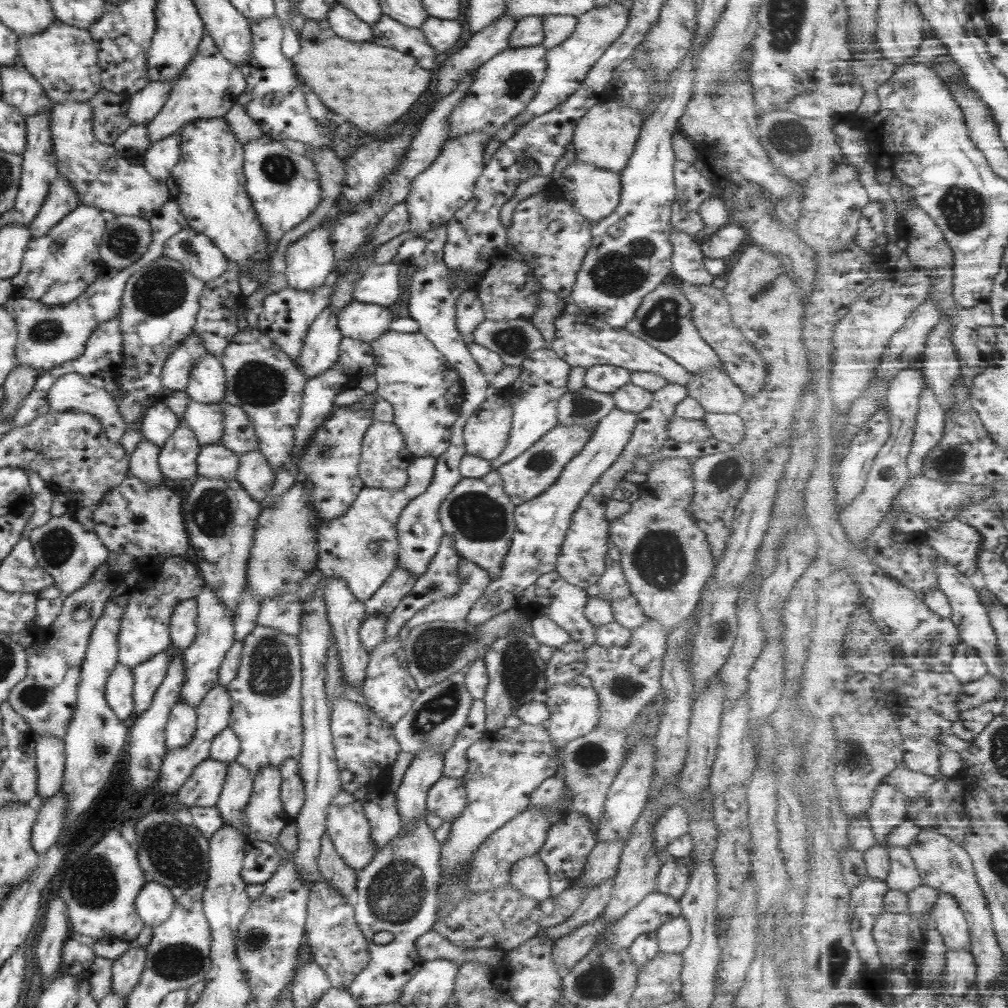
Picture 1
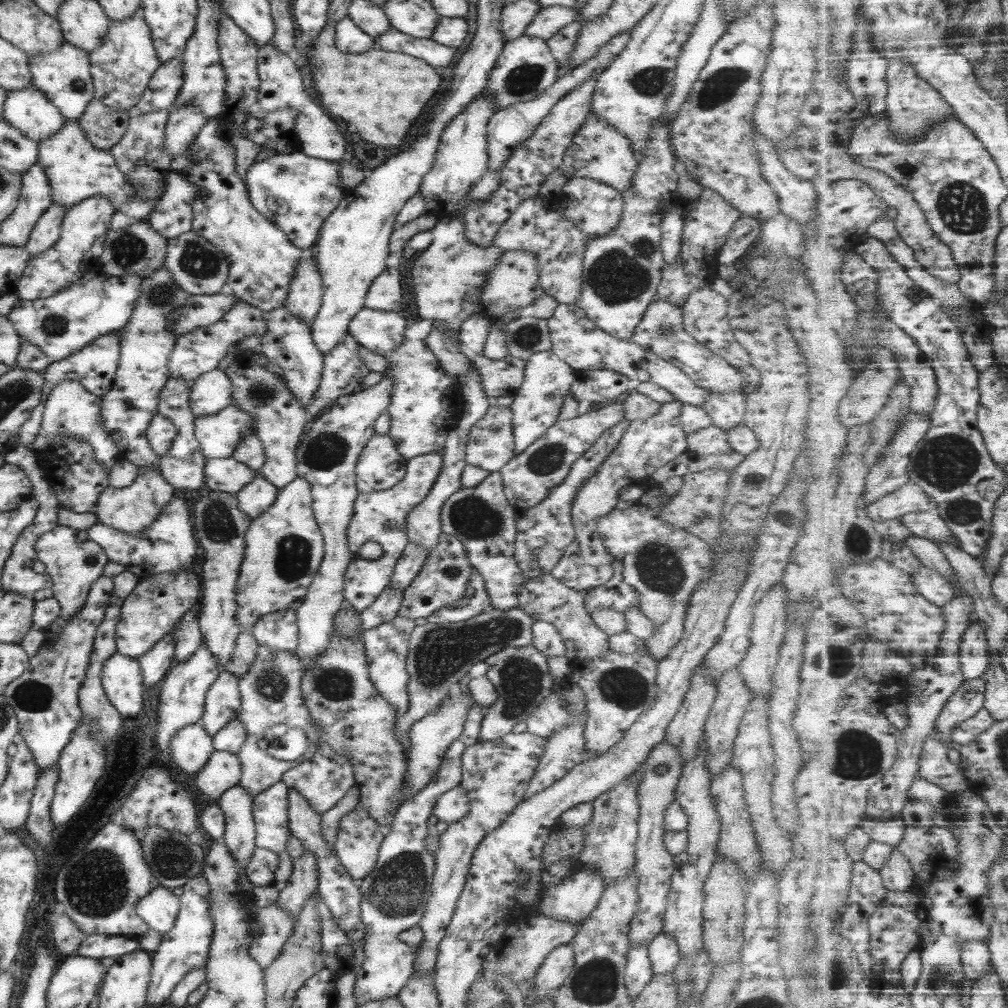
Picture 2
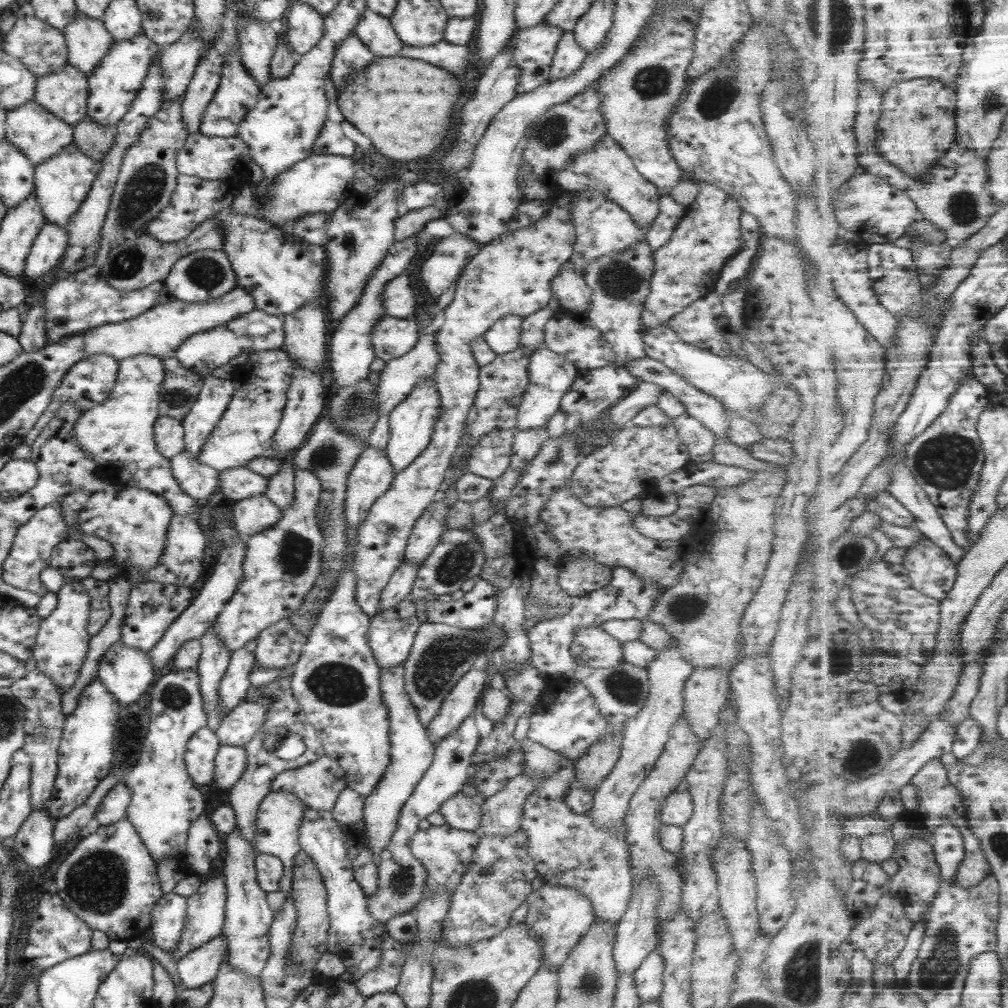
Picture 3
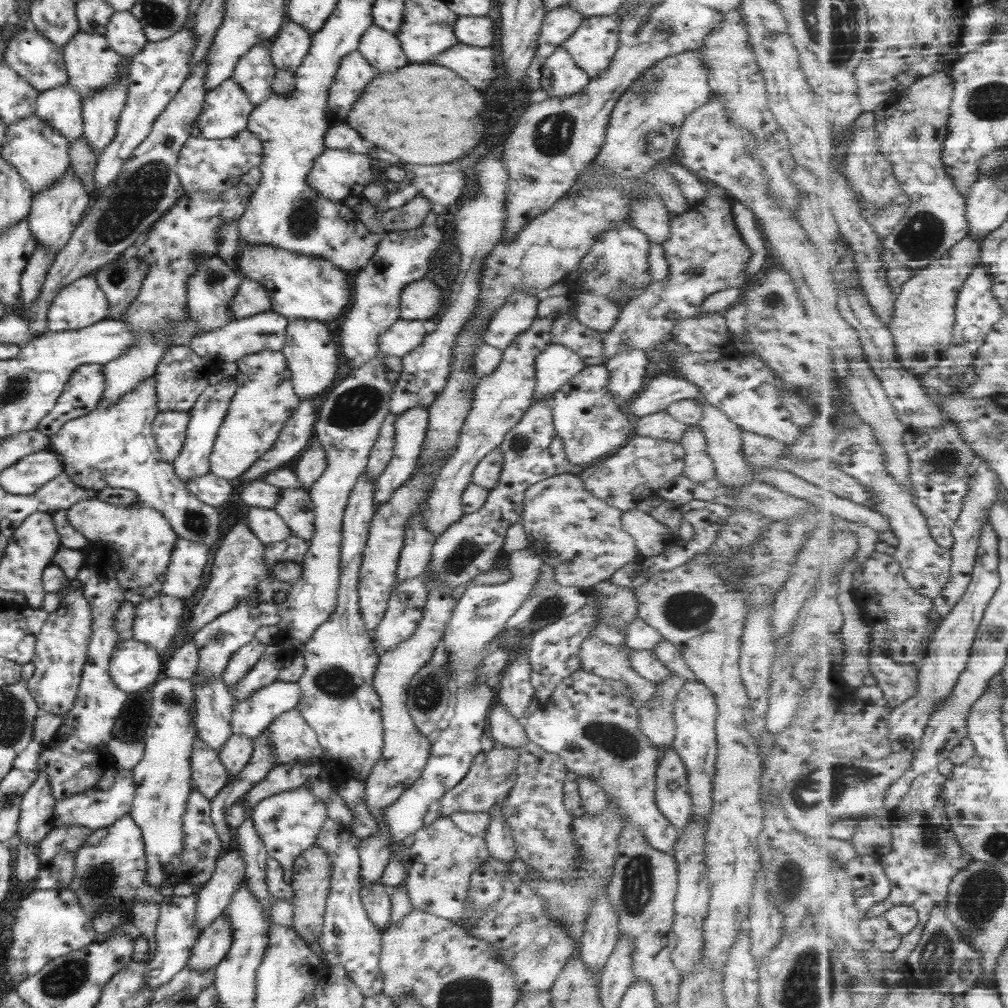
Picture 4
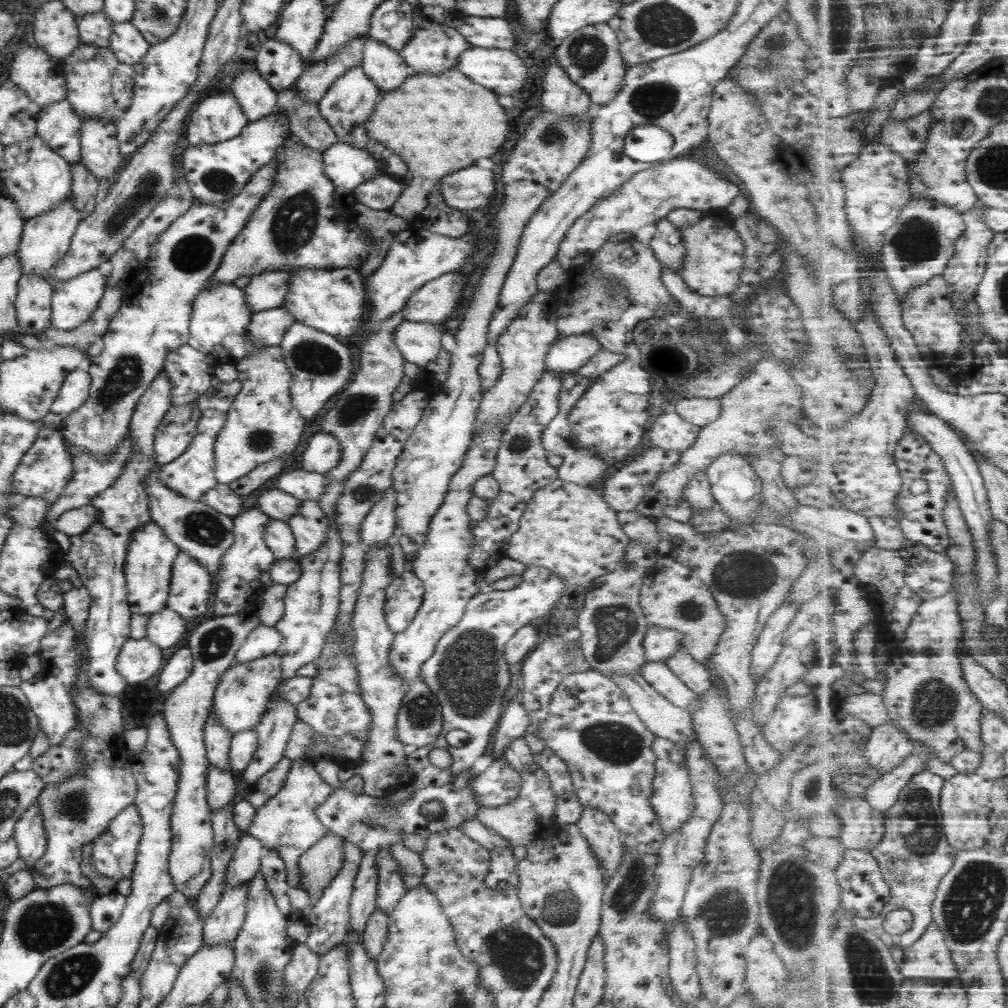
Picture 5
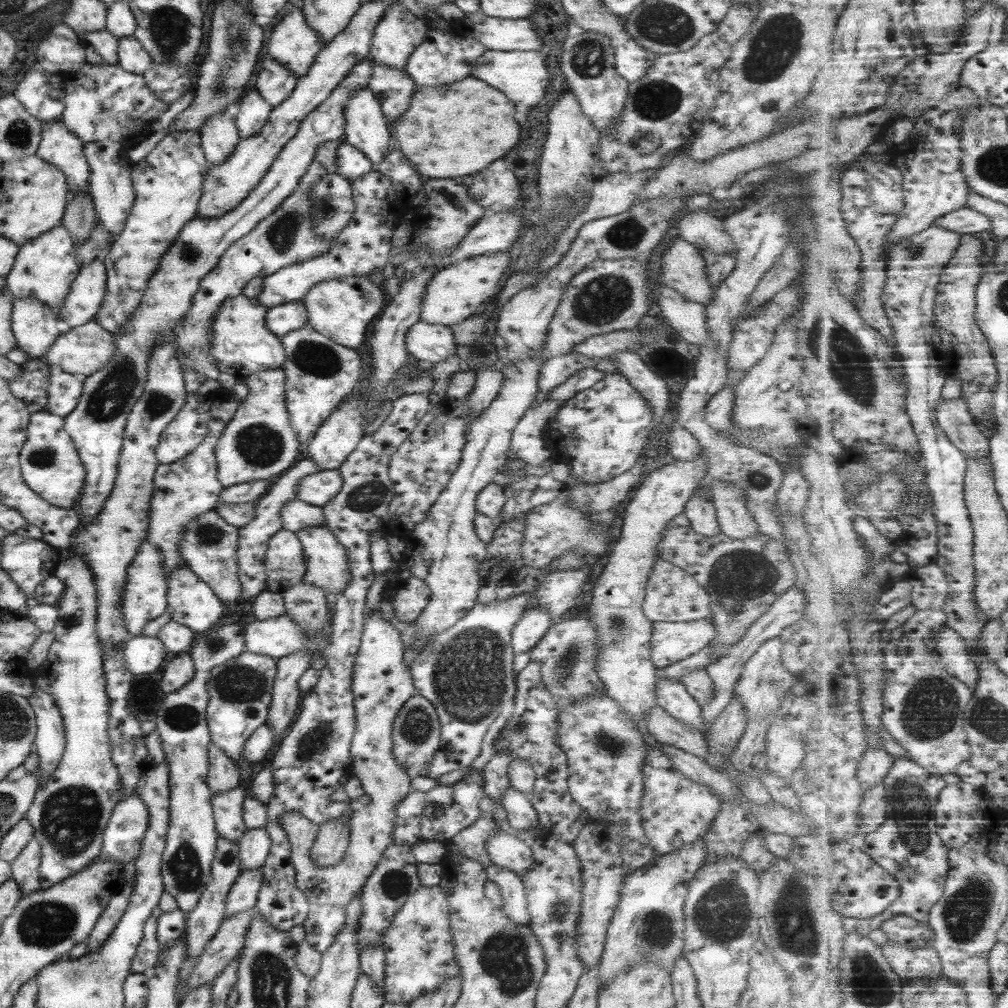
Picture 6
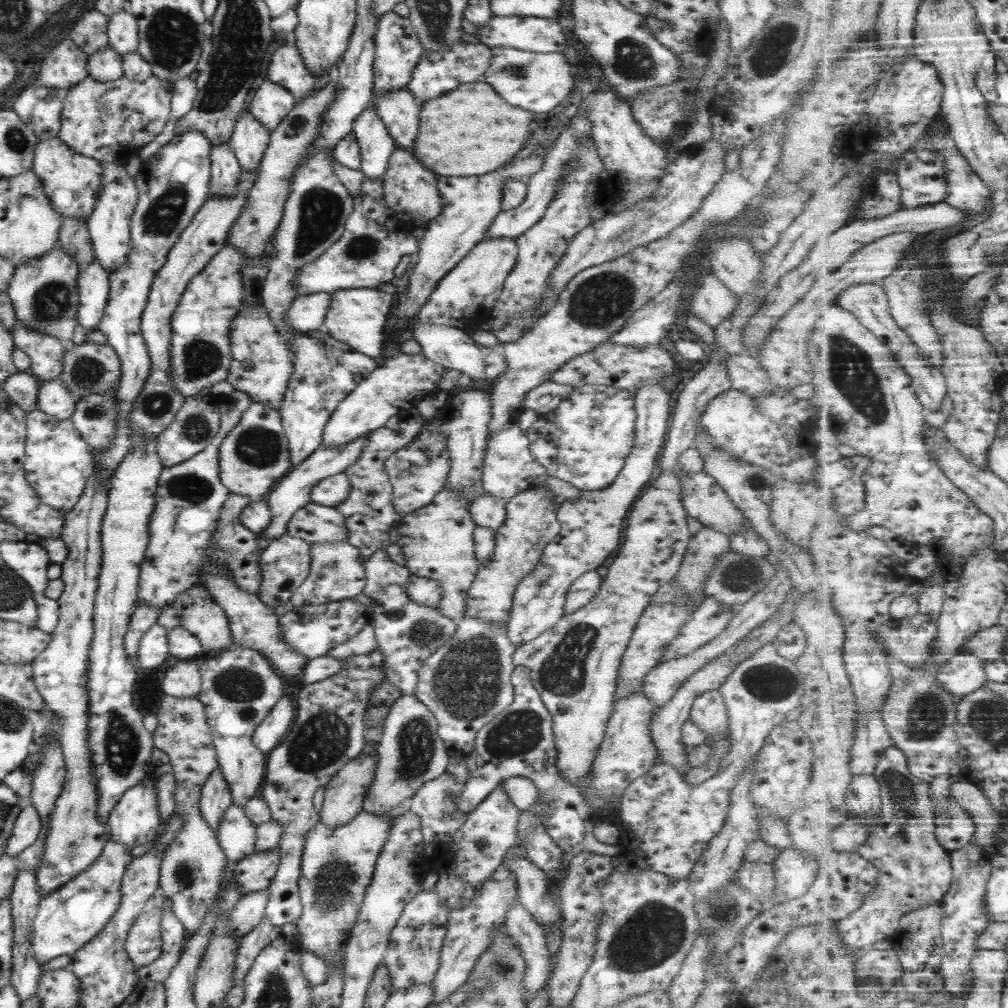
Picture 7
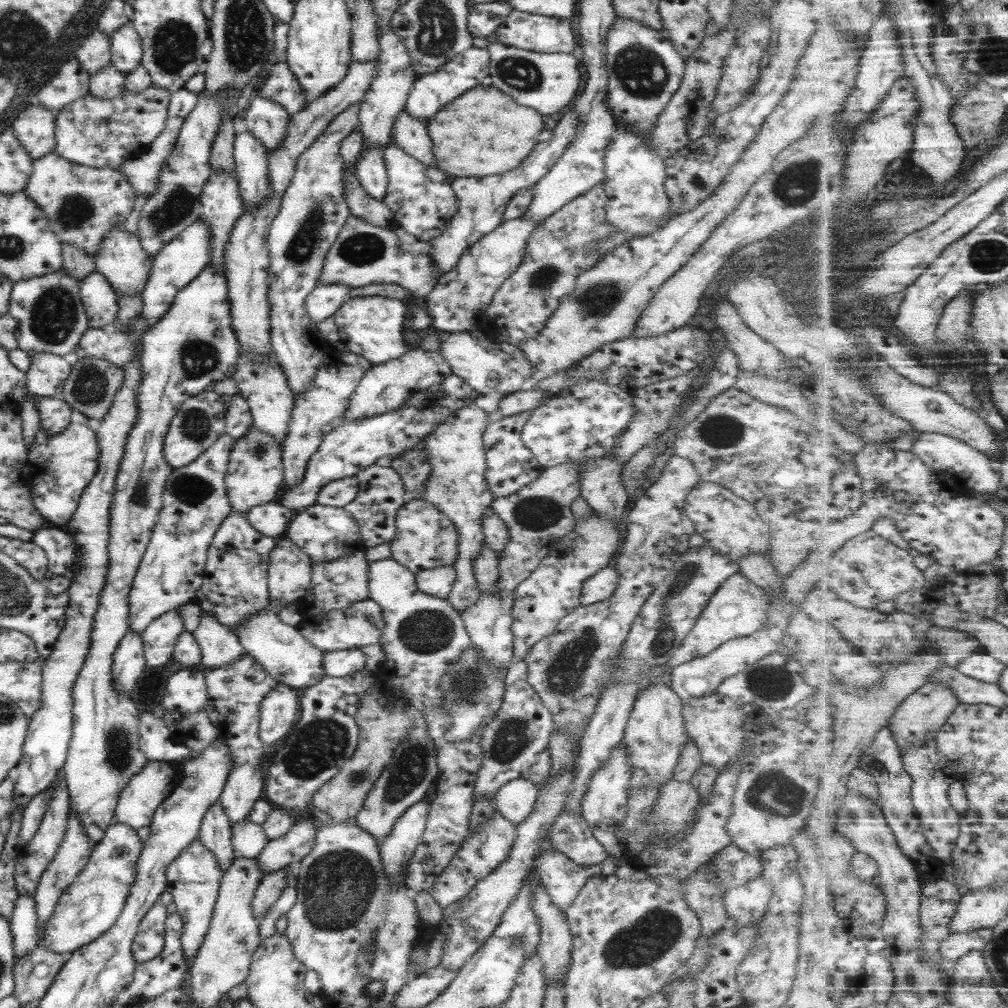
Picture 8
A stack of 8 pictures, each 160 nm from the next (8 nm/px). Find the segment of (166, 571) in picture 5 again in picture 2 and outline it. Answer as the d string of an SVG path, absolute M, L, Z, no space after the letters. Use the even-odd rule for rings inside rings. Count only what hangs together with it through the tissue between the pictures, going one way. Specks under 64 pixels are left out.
M142 466L138 469L133 482L124 489L105 488L98 495L92 512L96 522L110 526L115 530L122 530L129 536L142 536L142 532L157 518L160 510L173 498L173 487L167 484L159 472Z

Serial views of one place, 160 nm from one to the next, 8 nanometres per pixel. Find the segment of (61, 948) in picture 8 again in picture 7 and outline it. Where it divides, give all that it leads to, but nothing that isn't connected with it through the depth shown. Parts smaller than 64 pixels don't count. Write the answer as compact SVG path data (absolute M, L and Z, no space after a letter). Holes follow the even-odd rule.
M108 839L101 854L97 855L86 870L77 873L45 897L39 898L36 915L31 921L30 947L40 970L44 970L44 962L52 958L73 955L108 922L117 909L121 877L131 859L129 850Z

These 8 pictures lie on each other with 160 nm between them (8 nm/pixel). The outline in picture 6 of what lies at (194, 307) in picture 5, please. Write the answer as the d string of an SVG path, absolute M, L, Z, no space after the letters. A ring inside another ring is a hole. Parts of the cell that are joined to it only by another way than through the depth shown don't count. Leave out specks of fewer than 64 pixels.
M242 295L227 298L213 317L211 341L209 341L209 358L213 358L219 372L235 376L236 382L243 382L252 372L277 368L285 361L283 346L278 337L265 326L266 308L255 298Z

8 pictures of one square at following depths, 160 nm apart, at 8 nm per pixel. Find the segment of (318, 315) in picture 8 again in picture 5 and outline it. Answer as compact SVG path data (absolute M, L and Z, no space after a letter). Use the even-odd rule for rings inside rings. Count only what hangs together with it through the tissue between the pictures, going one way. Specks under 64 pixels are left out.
M282 307L252 313L246 330L247 340L260 347L279 346L283 333L293 322L291 314Z

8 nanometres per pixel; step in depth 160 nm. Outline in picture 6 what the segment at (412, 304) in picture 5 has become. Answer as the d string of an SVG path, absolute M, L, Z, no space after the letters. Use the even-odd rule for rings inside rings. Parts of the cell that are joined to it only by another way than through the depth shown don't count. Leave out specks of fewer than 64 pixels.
M495 251L461 259L437 270L431 281L425 284L425 291L421 295L419 321L448 327L469 319L479 304L495 295L497 281L507 268L509 268L508 251Z

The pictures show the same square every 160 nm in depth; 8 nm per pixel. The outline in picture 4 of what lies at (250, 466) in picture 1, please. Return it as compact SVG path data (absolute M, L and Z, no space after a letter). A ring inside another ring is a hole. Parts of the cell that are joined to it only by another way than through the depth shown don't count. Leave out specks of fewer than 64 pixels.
M249 507L245 522L253 536L264 545L281 542L290 536L287 525L273 509Z

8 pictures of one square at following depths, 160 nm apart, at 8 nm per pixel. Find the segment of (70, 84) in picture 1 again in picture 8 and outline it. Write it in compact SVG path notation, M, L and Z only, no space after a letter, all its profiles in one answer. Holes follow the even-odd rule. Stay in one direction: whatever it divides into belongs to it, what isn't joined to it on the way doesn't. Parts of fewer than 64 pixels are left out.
M54 152L32 161L24 193L47 216L47 228L63 244L70 244L93 256L114 224L122 226L132 211L134 192L125 177L110 168L91 168L69 162Z

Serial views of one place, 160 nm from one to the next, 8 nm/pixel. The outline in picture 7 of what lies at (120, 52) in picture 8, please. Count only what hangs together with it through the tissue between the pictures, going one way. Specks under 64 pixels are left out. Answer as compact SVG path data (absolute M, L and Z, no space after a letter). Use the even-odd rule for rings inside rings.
M125 9L107 19L107 44L119 55L136 52L138 45L137 25L132 14Z

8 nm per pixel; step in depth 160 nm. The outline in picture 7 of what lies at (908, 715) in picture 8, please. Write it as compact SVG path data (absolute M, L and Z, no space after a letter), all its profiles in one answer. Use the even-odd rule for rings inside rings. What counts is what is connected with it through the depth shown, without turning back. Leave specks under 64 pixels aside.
M961 649L936 674L937 686L946 688L951 694L954 694L955 698L961 700L989 682L984 671L986 662L987 660L981 660L972 652Z

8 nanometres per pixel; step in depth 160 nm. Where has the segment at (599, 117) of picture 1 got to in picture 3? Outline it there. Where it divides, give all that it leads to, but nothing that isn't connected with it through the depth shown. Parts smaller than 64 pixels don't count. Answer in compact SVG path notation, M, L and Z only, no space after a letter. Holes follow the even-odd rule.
M604 134L591 150L576 154L571 162L559 172L554 172L553 178L564 192L575 190L598 191L607 200L614 202L624 210L639 228L648 228L659 212L658 194L656 188L645 180L633 166L631 159L623 149L608 134Z

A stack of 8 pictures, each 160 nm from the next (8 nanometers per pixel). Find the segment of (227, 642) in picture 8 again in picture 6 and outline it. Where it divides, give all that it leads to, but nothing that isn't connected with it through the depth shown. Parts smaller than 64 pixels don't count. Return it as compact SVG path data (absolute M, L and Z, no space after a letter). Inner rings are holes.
M185 564L175 567L175 571L166 580L166 603L166 612L170 616L170 620L189 627L189 630L196 635L201 635L217 627L226 617L222 602L205 582L185 567Z

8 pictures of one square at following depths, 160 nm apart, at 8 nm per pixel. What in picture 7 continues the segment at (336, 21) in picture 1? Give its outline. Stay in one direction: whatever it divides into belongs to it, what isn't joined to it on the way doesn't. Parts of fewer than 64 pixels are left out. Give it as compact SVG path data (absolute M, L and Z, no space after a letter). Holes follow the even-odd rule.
M368 106L353 121L351 134L359 147L359 170L367 178L382 178L389 155L397 148L394 140L387 134L385 125L377 116L375 109Z

